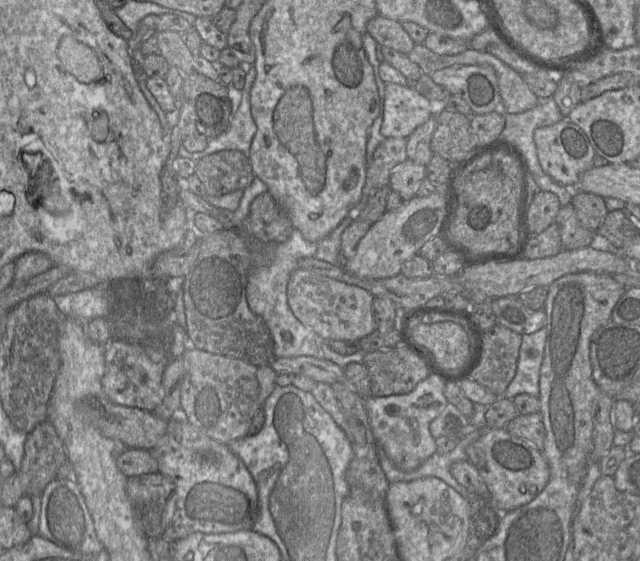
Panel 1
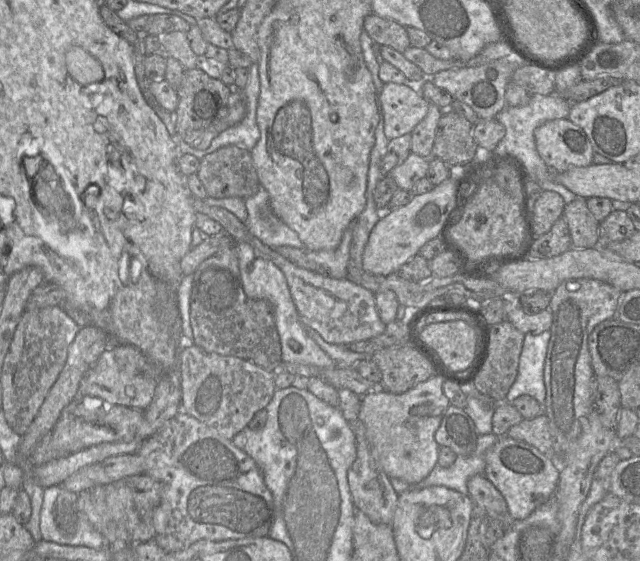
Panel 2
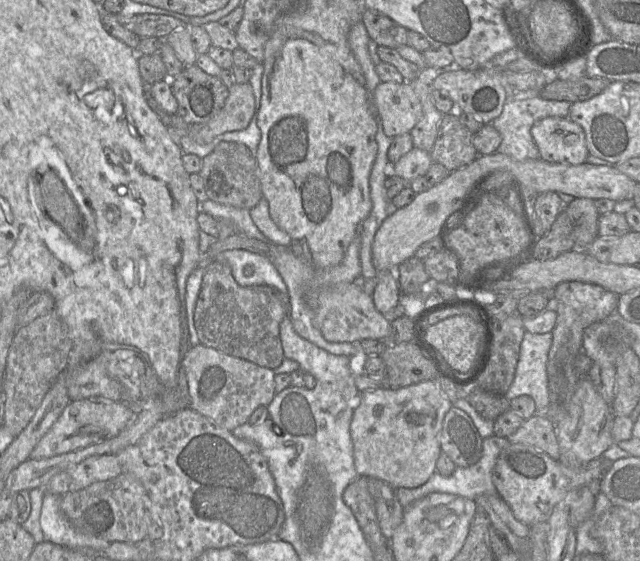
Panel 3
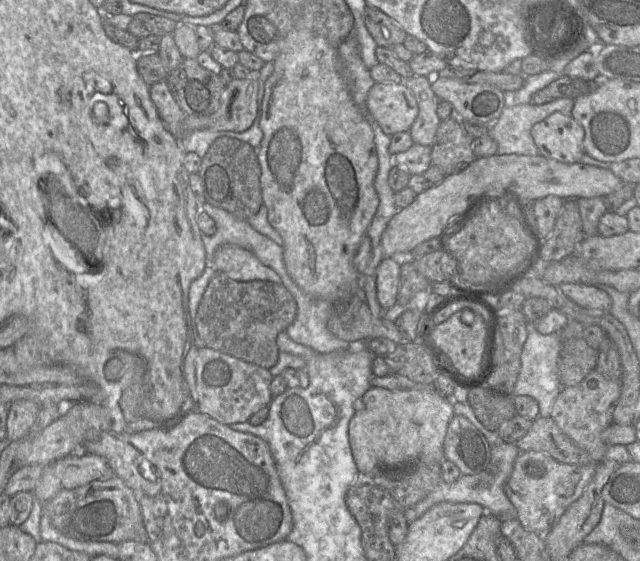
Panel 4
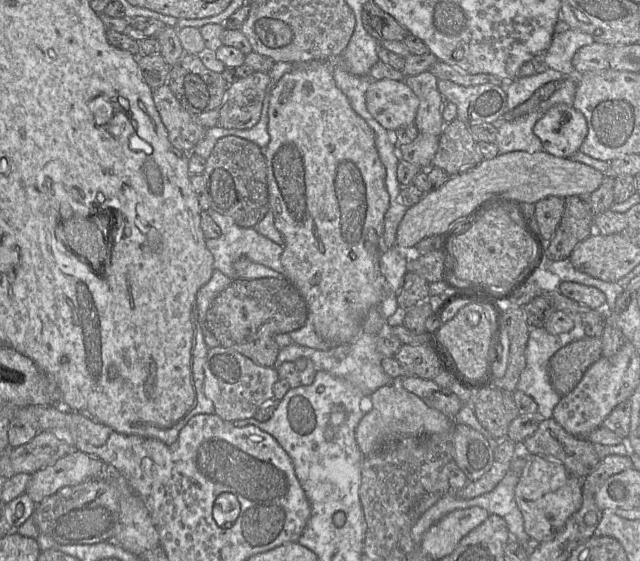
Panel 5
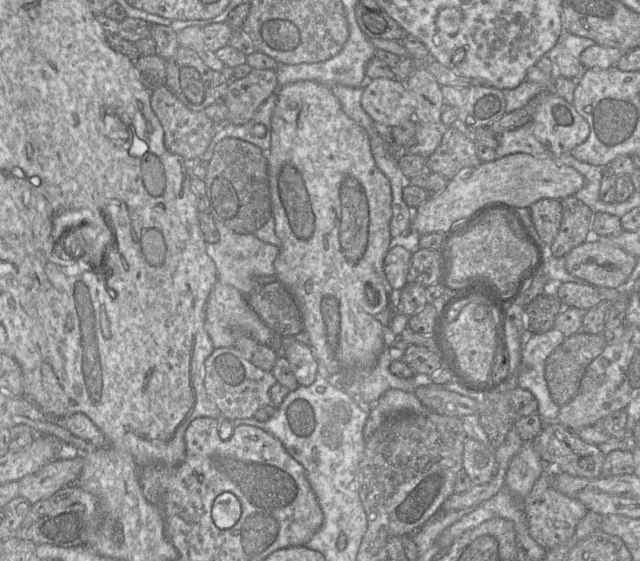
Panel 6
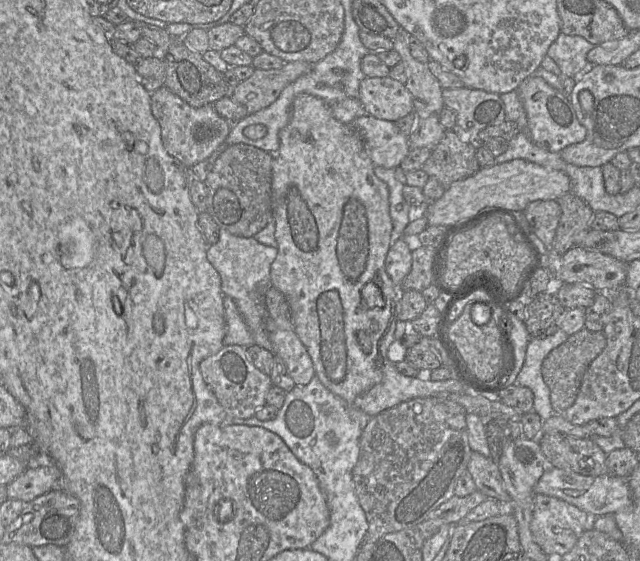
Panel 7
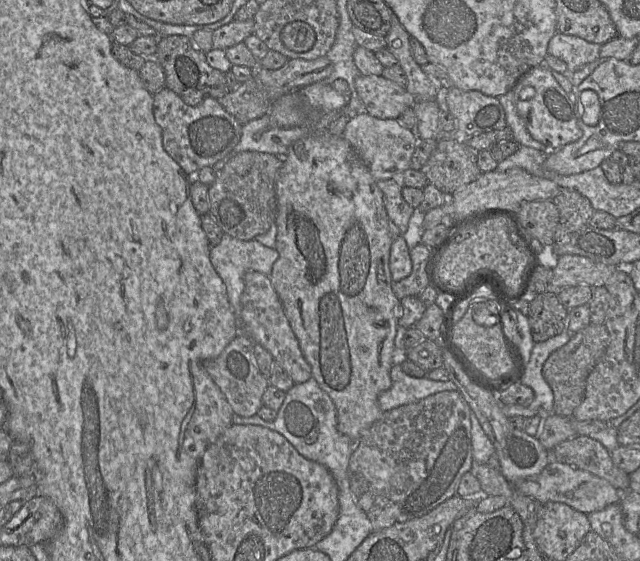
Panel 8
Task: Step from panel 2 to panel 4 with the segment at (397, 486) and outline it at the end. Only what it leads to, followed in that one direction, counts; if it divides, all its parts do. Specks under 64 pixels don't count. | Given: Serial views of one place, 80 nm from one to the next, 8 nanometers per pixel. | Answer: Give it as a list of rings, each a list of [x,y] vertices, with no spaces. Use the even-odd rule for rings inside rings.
[[[503,442],[491,449],[491,462],[488,468],[479,474],[461,475],[452,483],[441,482],[426,498],[407,509],[403,515],[408,524],[420,518],[427,510],[441,502],[475,503],[481,505],[487,513],[491,513],[501,520],[516,519],[517,511],[505,494],[504,486],[510,477],[515,459],[520,450],[514,443]]]

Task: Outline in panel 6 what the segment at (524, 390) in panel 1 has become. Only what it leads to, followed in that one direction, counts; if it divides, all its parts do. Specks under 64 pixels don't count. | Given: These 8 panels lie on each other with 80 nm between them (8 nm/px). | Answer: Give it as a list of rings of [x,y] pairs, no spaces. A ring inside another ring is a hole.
[[[557,329],[526,337],[519,366],[518,387],[530,391],[538,402],[537,413],[544,422],[557,422],[559,406],[551,398],[545,379],[546,360],[566,337]]]

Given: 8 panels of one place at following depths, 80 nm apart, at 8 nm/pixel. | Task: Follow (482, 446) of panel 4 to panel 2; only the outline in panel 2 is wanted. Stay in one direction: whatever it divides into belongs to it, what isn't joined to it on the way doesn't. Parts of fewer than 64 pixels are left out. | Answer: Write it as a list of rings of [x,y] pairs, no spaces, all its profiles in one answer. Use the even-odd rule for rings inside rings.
[[[450,405],[435,432],[435,440],[449,447],[457,456],[469,456],[476,449],[479,433],[465,411]]]

